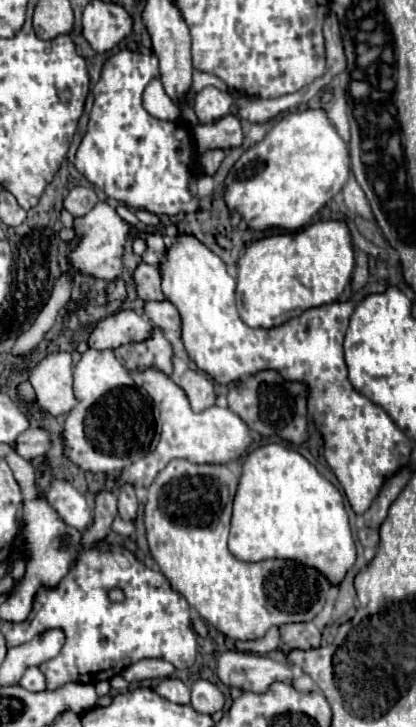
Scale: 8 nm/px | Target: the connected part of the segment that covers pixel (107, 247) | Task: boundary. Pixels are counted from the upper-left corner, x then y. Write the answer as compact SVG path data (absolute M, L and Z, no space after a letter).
M98 203L88 215L78 217L74 221L74 231L80 233L82 239L78 241L78 245L70 253L72 267L82 271L82 273L94 275L98 279L106 279L106 281L119 278L123 271L121 259L124 251L124 239L128 235L128 229L130 229L130 225L126 221L122 221L110 205Z

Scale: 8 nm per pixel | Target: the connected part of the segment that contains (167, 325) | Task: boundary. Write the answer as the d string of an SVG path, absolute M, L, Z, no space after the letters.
M152 301L144 305L148 319L162 331L180 331L182 319L170 301Z

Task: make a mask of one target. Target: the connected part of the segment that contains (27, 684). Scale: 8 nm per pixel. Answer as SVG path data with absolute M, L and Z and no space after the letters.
M28 667L24 677L20 679L20 685L28 691L44 691L46 689L46 677L38 667Z

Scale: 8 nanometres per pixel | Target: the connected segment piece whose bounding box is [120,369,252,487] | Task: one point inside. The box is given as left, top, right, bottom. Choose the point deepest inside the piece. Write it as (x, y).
(218, 436)

